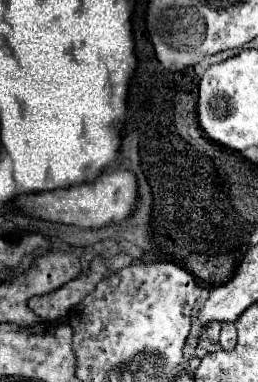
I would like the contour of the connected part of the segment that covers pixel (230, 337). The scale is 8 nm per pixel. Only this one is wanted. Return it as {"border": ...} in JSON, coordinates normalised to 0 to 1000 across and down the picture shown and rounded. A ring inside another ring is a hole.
{"border":[[[860,846],[860,872],[853,872],[853,903],[860,914],[891,914],[915,898],[915,856],[907,846]]]}

